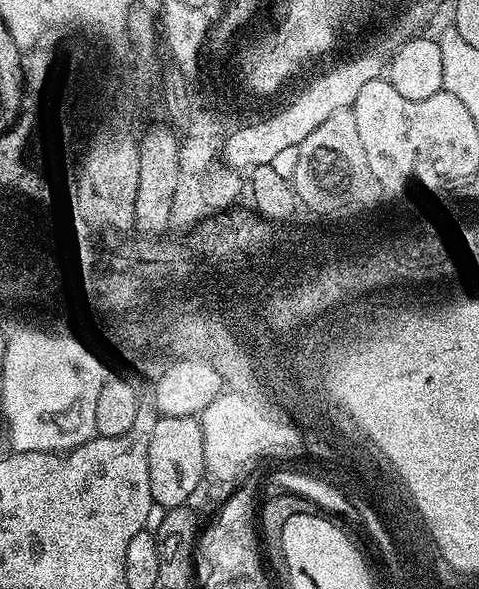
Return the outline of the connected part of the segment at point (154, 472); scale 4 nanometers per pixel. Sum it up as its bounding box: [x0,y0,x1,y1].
[149,415,209,509]

